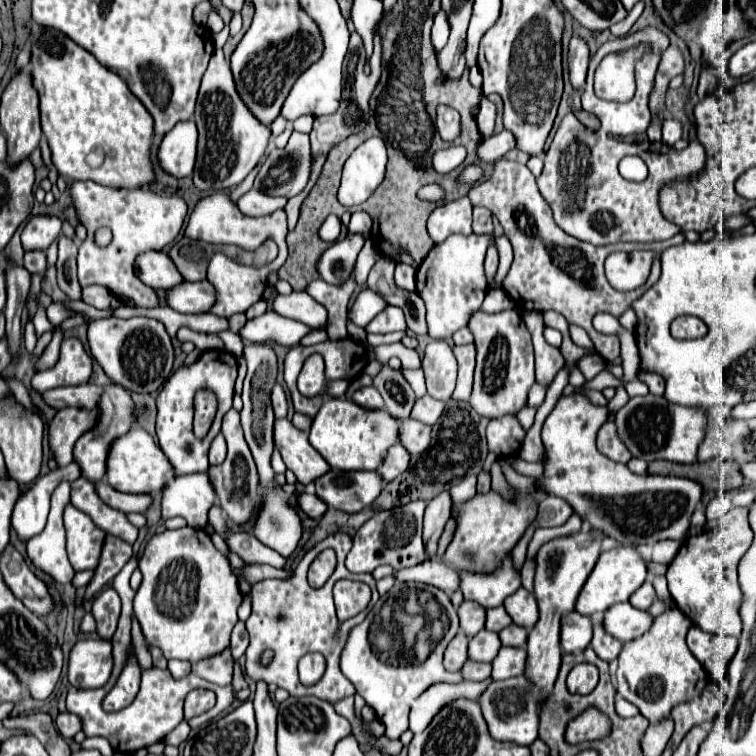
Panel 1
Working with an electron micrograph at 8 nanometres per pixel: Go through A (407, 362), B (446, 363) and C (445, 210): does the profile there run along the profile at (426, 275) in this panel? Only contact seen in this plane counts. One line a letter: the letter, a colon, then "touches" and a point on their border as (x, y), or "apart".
A: apart
B: touches (441, 339)
C: touches (453, 234)

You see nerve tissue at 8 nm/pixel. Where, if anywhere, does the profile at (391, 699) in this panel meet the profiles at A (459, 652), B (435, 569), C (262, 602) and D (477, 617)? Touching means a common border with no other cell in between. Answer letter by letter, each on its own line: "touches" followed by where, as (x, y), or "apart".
A: touches (445, 650)
B: touches (426, 584)
C: touches (345, 646)
D: touches (458, 620)

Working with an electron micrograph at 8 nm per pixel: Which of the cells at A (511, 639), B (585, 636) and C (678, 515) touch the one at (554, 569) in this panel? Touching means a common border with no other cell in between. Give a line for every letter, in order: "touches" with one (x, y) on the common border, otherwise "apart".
A: touches (527, 638)
B: touches (560, 629)
C: touches (598, 531)

